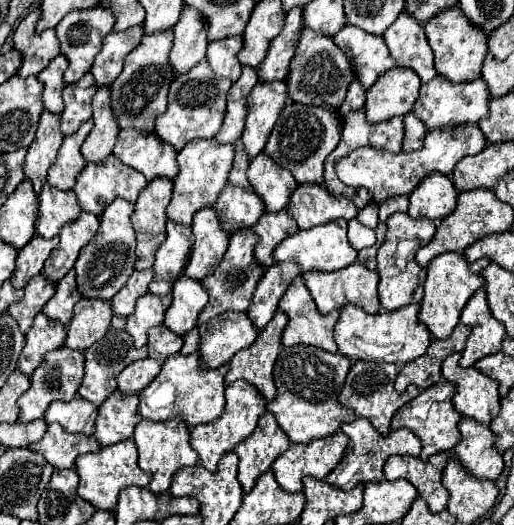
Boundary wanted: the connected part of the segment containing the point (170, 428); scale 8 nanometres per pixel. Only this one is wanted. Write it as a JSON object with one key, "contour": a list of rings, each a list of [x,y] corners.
{"contour":[[[170,418],[164,422],[154,422],[154,420],[142,420],[136,430],[134,430],[134,442],[138,446],[138,464],[144,472],[152,474],[152,482],[148,488],[154,494],[164,494],[170,488],[170,480],[176,474],[176,470],[194,466],[198,462],[196,450],[190,446],[190,428],[182,418]]]}

